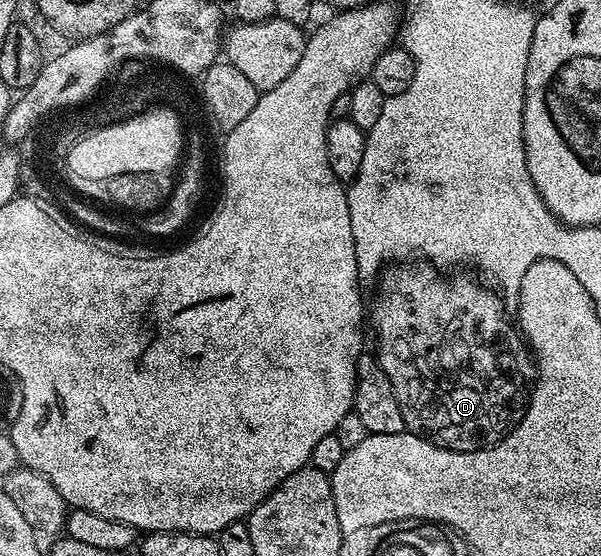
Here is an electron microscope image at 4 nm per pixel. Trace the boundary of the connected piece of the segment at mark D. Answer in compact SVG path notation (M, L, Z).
M409 263L394 264L392 266L394 269L391 270L392 268L390 268L388 271L382 272L376 282L378 285L377 298L373 301L373 329L377 332L375 356L379 367L383 367L387 379L391 379L391 387L395 391L399 411L403 411L403 423L406 430L410 433L418 433L421 437L427 437L430 441L442 441L449 447L488 449L491 445L497 445L523 419L525 408L529 405L531 386L535 381L534 358L533 361L529 358L531 356L530 350L511 317L511 322L509 322L509 317L505 314L505 305L501 302L502 294L494 291L488 284L485 284L486 286L480 285L479 282L472 281L469 277L444 277L441 274L444 272L438 271L429 263L420 263L421 265L405 264Z

